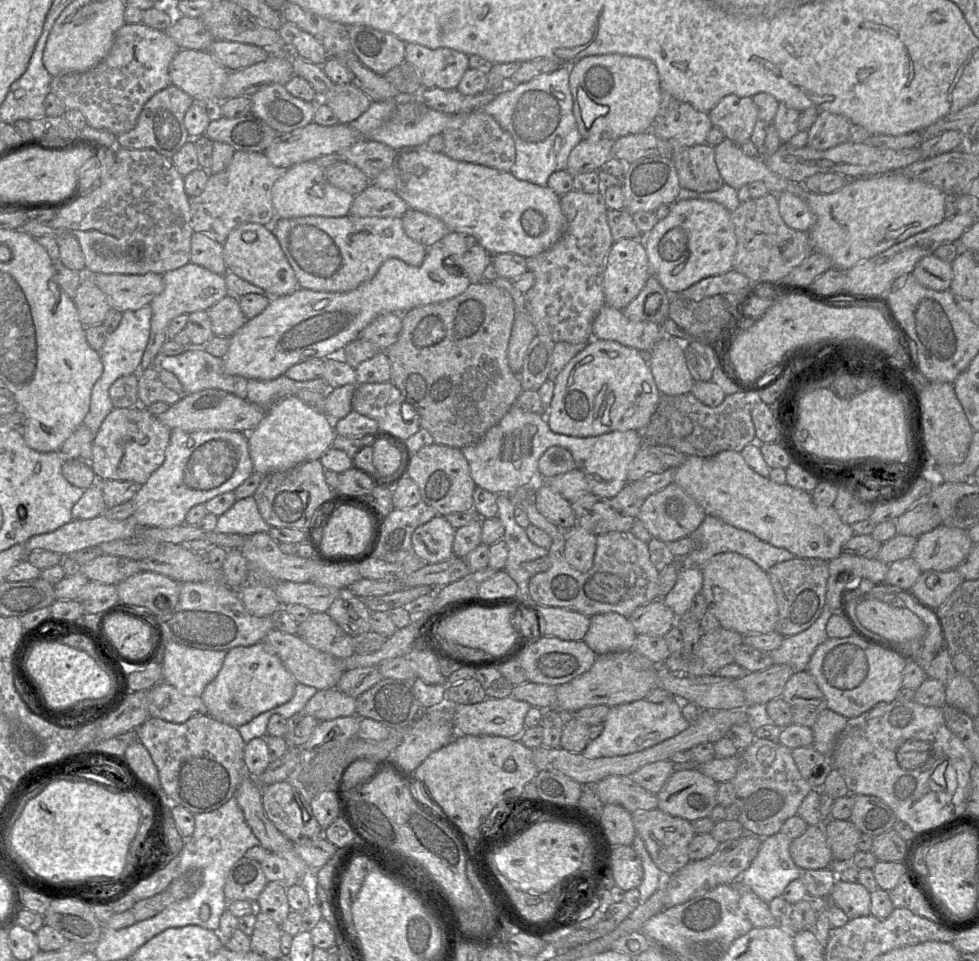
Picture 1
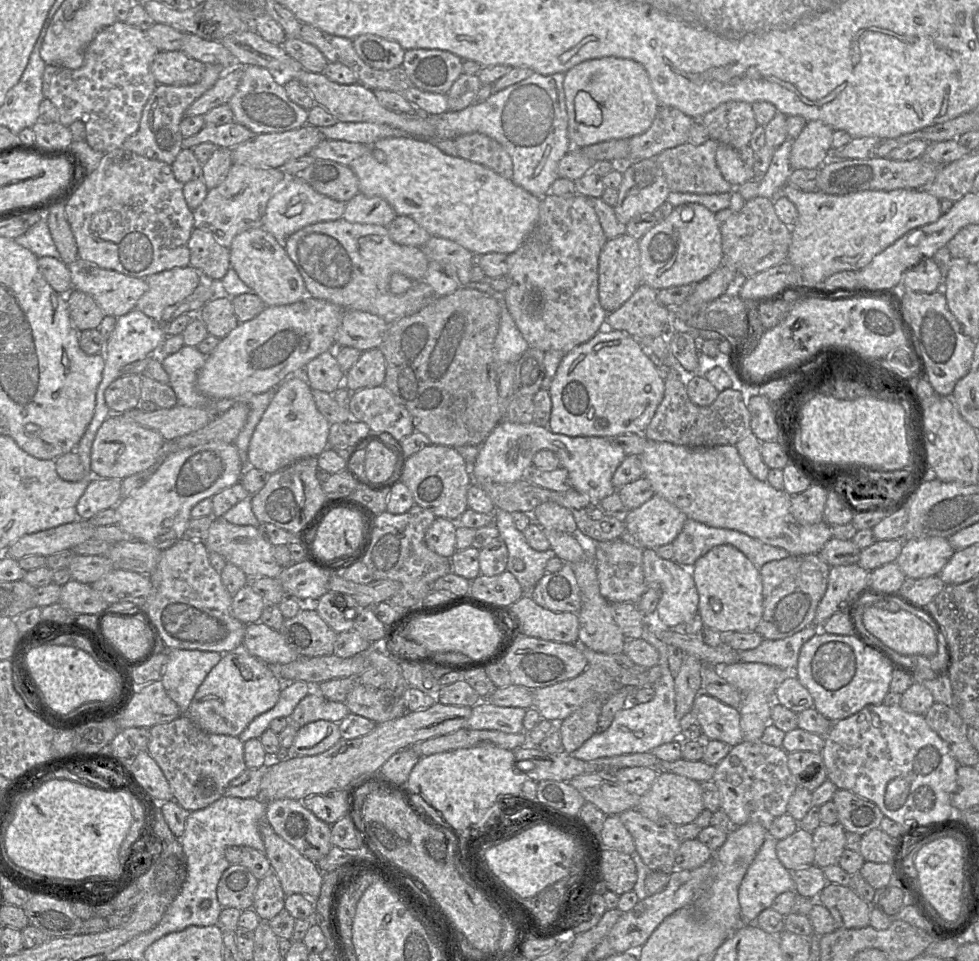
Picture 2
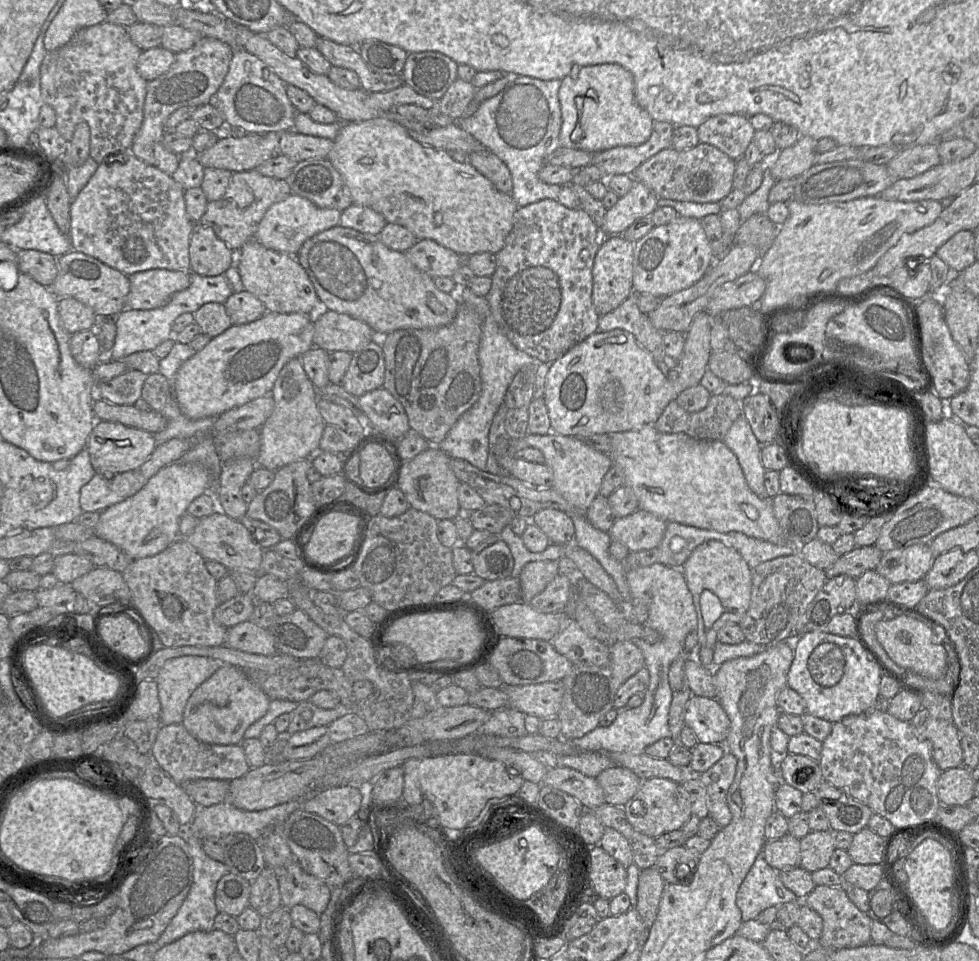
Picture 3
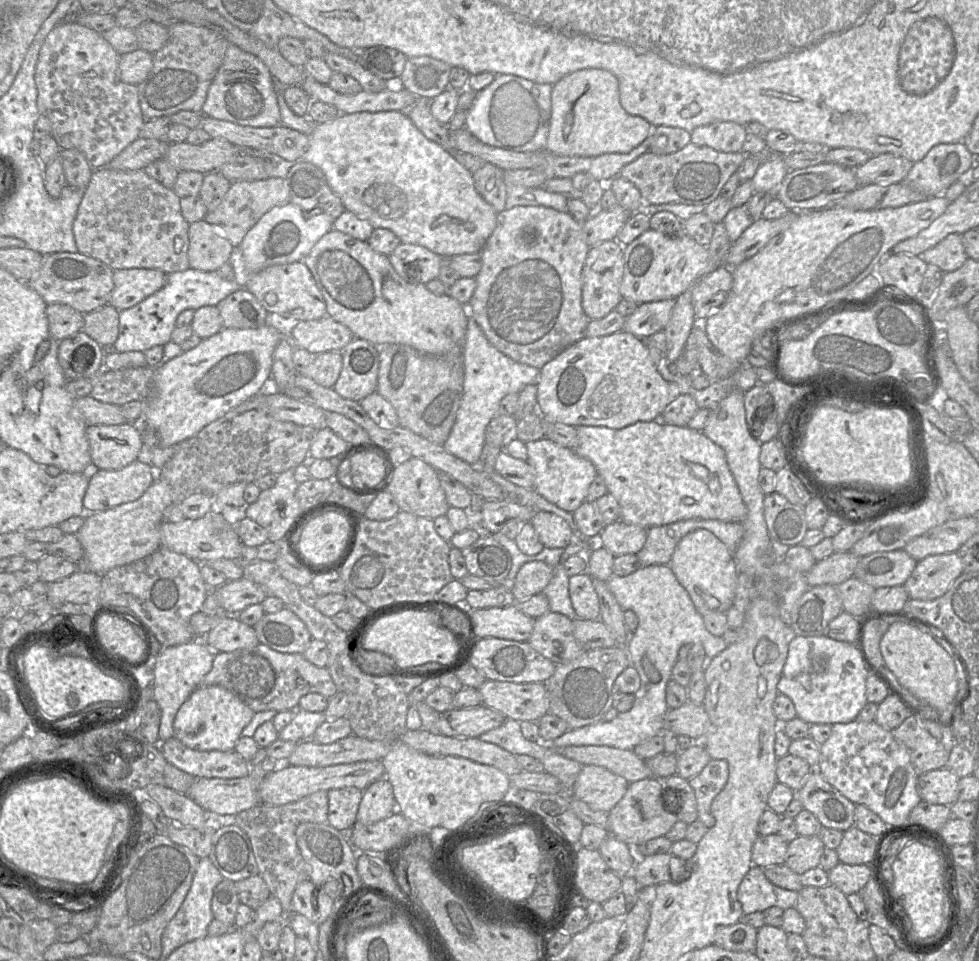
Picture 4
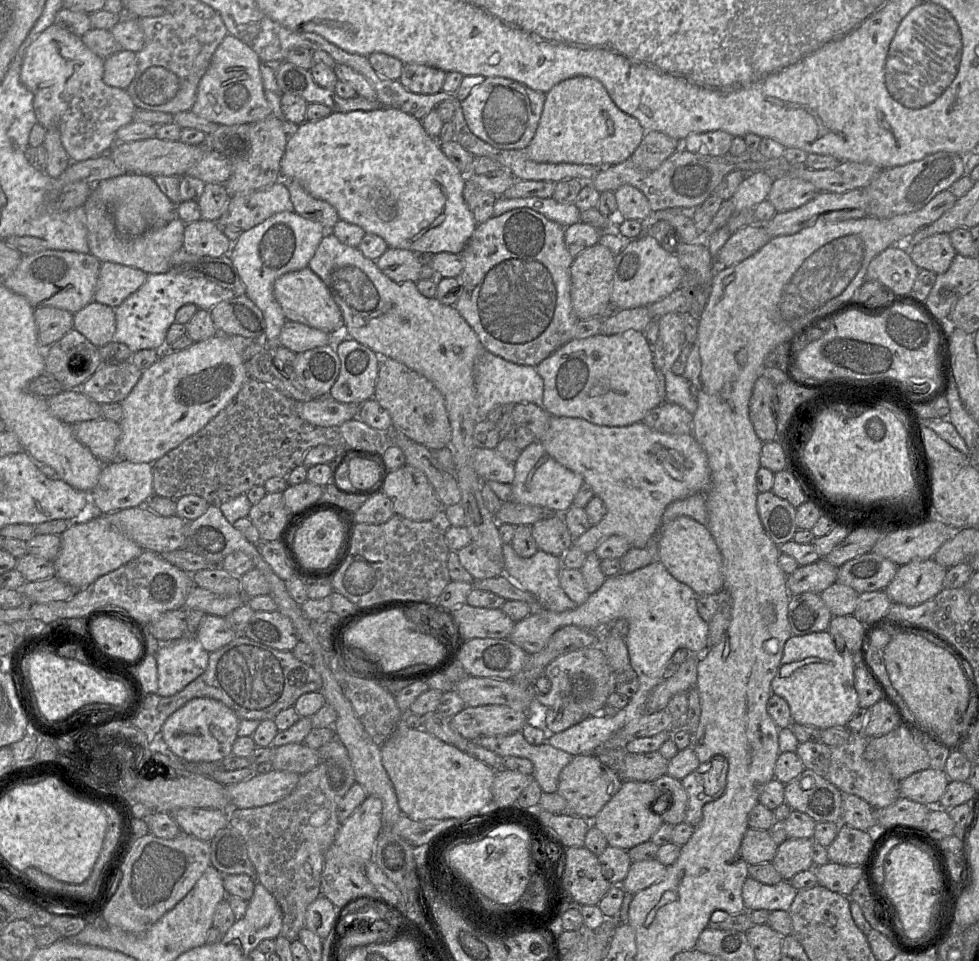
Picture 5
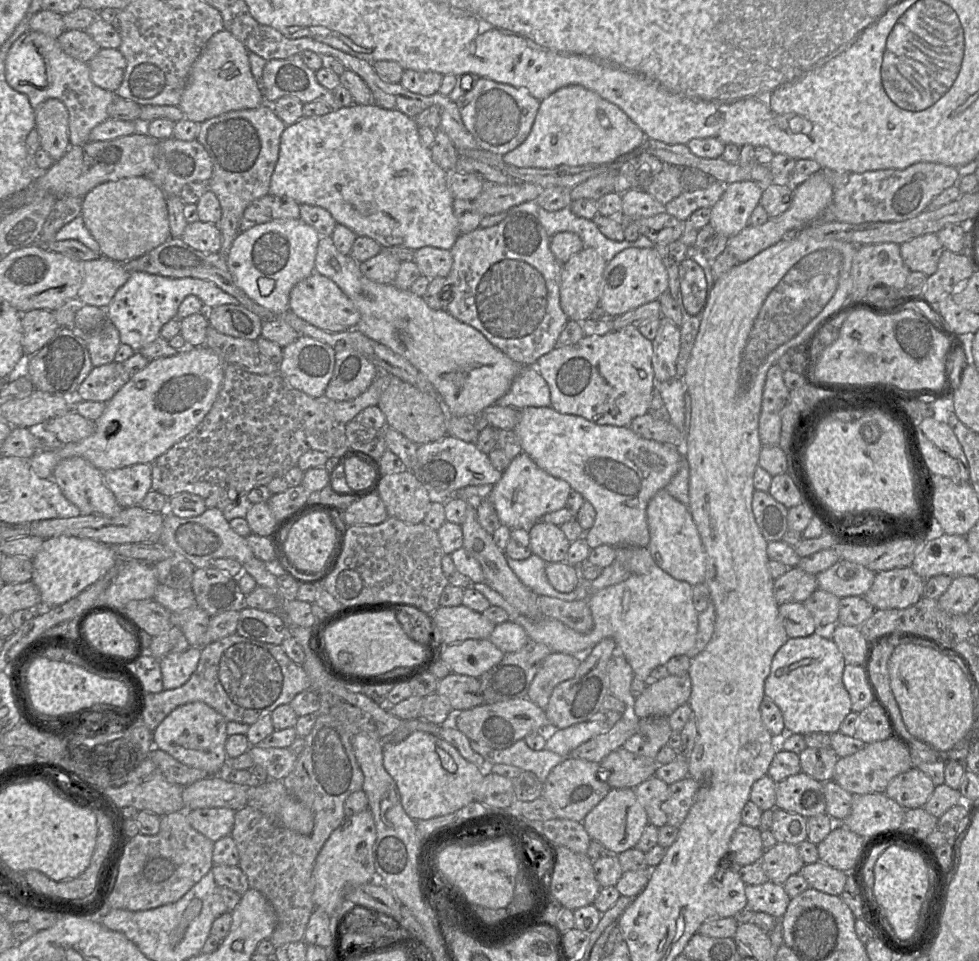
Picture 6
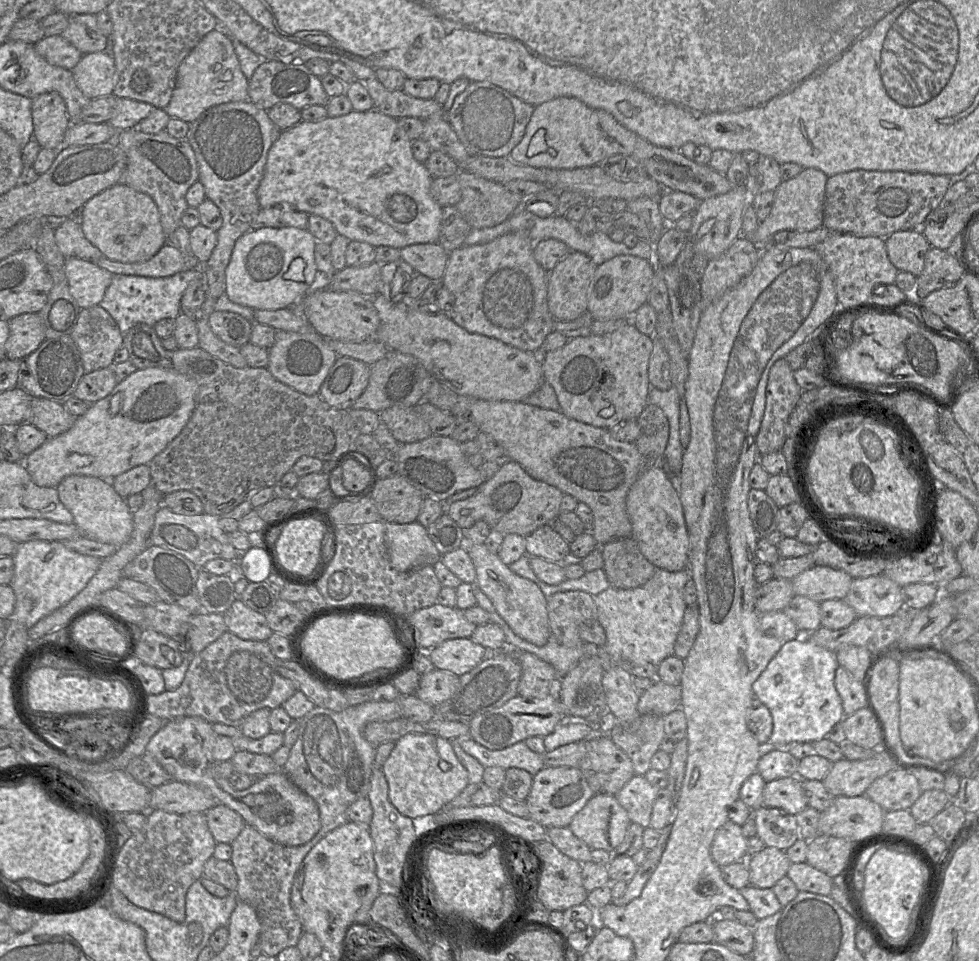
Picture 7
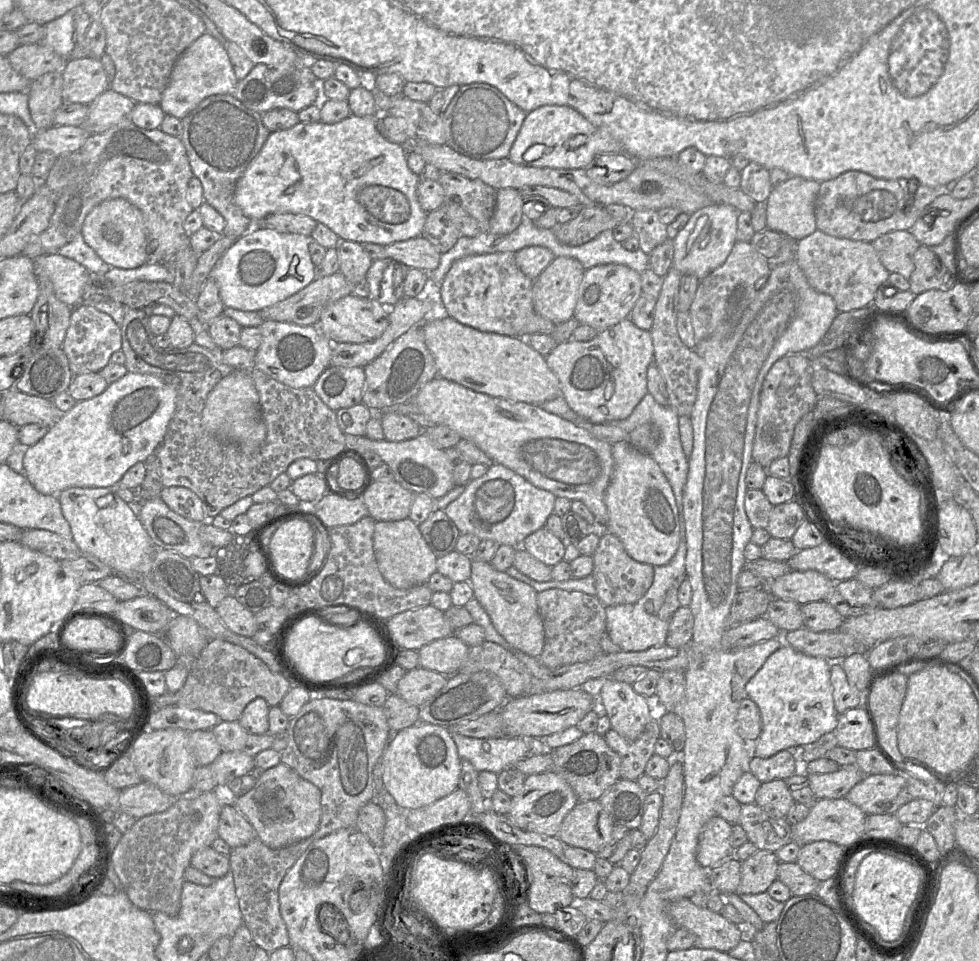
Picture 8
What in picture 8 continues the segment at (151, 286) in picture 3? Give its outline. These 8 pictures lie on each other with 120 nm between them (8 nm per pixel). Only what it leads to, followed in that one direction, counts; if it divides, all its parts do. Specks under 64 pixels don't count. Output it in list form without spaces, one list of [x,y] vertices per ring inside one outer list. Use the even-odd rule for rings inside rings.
[[[45,254],[34,259],[35,274],[47,276],[56,297],[71,307],[82,303],[82,293],[90,272],[78,262],[59,254]]]

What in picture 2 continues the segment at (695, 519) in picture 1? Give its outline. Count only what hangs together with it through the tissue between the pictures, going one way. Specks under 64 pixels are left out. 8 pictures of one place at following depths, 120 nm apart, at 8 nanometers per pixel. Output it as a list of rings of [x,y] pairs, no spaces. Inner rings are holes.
[[[654,495],[640,507],[631,510],[625,519],[626,531],[635,537],[643,549],[656,549],[672,543],[683,529],[688,517],[665,498]]]

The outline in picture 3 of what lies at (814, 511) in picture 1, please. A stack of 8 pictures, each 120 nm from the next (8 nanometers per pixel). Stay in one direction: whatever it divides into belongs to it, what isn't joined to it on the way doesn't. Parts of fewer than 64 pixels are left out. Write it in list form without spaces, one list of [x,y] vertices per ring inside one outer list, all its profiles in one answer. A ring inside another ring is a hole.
[[[644,425],[631,431],[611,433],[609,436],[612,443],[612,454],[608,455],[611,456],[614,465],[619,465],[622,468],[625,478],[624,485],[632,488],[639,501],[639,509],[648,511],[662,518],[666,522],[678,522],[680,524],[689,525],[700,529],[714,530],[721,533],[741,532],[747,536],[769,541],[774,544],[791,544],[784,541],[783,531],[774,516],[772,509],[773,497],[769,497],[767,495],[766,498],[760,498],[749,488],[737,457],[723,441],[699,440],[684,433],[662,433],[659,432],[654,425]]]

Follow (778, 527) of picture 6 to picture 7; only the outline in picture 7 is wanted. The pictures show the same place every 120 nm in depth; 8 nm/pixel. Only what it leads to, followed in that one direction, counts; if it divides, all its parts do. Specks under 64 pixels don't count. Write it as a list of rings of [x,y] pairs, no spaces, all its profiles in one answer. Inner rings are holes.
[[[751,488],[747,503],[758,538],[765,538],[777,529],[779,507],[764,490]]]

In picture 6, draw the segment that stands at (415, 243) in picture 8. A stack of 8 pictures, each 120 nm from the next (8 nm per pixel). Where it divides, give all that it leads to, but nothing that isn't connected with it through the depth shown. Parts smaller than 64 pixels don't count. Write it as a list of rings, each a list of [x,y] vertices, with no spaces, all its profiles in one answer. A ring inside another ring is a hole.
[[[426,246],[414,251],[413,262],[418,266],[421,275],[433,279],[449,275],[453,256],[448,249]]]

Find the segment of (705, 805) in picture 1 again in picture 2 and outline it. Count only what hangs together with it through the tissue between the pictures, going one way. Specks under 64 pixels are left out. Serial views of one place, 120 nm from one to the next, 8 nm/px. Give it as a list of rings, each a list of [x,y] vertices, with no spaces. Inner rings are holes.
[[[660,772],[651,788],[640,797],[636,809],[659,825],[692,823],[705,809],[700,783],[678,774]]]

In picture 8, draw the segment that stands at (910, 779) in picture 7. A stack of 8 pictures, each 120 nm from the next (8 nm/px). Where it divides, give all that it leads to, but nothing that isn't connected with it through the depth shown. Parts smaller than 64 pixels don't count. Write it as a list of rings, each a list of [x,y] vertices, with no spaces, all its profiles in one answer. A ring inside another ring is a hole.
[[[899,774],[864,777],[845,796],[865,814],[895,814],[910,799],[907,781]]]

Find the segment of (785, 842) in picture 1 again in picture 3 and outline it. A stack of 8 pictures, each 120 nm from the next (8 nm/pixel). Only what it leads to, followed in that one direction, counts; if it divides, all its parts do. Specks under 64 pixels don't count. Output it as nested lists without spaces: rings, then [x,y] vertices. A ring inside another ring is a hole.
[[[762,852],[756,857],[736,896],[742,922],[756,919],[767,908],[798,900],[797,896],[784,886],[779,871],[766,862]]]

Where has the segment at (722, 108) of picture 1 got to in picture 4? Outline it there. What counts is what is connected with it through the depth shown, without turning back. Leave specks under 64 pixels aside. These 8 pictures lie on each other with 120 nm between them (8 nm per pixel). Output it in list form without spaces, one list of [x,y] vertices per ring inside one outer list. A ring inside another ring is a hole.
[[[717,121],[694,128],[691,143],[708,146],[720,152],[740,152],[747,136],[745,125],[731,121]]]

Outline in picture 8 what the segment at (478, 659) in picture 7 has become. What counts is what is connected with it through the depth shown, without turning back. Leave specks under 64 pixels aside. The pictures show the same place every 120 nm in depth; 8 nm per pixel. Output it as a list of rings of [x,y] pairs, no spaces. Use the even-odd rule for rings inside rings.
[[[455,634],[424,645],[418,650],[422,668],[451,676],[459,671],[470,647]]]

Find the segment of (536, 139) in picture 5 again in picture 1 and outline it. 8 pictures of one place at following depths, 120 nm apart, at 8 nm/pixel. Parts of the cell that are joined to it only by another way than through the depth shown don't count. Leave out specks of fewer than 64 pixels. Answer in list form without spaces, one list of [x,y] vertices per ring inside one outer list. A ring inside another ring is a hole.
[[[621,54],[586,56],[570,65],[569,88],[579,133],[589,142],[649,131],[662,96],[656,65],[647,58]]]

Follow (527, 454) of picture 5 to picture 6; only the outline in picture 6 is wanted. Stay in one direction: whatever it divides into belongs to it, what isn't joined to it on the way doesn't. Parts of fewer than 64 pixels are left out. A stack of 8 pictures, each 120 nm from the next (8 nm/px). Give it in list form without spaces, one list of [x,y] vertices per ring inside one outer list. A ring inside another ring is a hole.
[[[522,452],[511,460],[487,498],[493,503],[501,524],[511,529],[529,529],[533,524],[541,521],[544,515],[567,508],[571,491],[568,482],[548,474]]]

